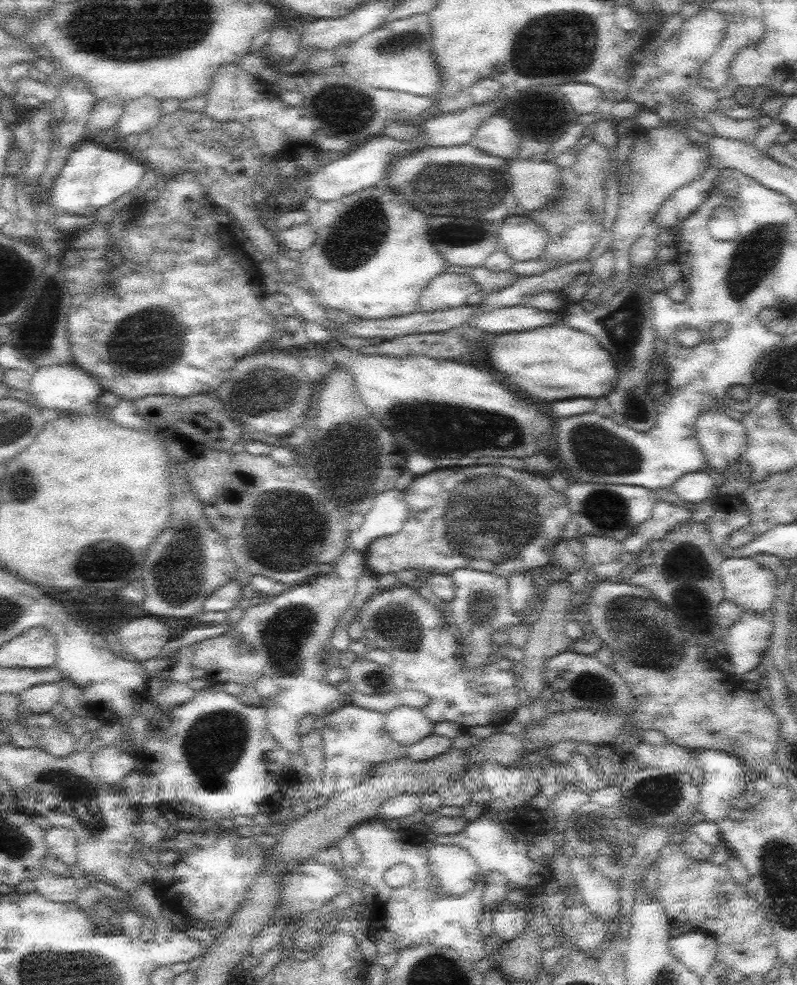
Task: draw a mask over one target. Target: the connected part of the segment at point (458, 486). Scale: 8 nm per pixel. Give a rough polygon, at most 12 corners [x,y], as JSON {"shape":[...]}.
{"shape":[[440,468],[404,491],[374,576],[510,579],[553,562],[571,520],[550,479]]}

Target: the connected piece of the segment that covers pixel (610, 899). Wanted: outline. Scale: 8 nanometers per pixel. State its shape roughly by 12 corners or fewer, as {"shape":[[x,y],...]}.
{"shape":[[567,850],[586,908],[604,923],[620,917],[617,883]]}

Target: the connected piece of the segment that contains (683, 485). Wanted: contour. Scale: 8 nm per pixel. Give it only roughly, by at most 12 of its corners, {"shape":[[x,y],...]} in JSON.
{"shape":[[708,472],[682,476],[670,492],[696,504],[715,498],[719,487]]}

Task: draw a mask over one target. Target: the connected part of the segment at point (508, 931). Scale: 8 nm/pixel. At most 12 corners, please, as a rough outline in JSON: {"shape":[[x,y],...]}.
{"shape":[[503,901],[492,914],[495,934],[508,943],[526,929],[526,912]]}

